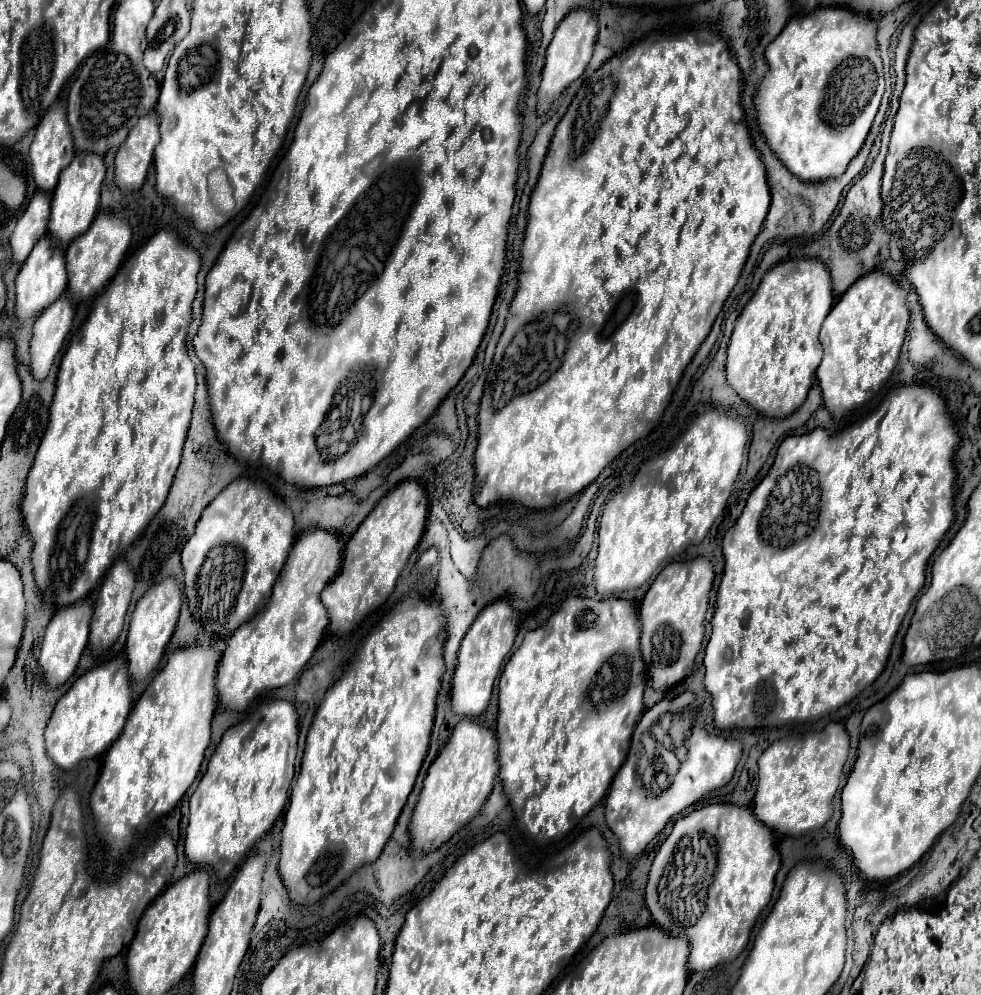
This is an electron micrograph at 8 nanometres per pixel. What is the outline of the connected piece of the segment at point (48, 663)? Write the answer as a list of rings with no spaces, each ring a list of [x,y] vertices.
[[[80,601],[74,603],[72,607],[62,607],[54,613],[52,621],[46,627],[44,639],[42,639],[42,647],[40,647],[40,659],[38,663],[44,669],[44,677],[52,687],[58,687],[62,683],[66,683],[72,673],[76,671],[78,659],[88,643],[88,633],[90,633],[90,617],[92,617],[92,607],[88,601]]]

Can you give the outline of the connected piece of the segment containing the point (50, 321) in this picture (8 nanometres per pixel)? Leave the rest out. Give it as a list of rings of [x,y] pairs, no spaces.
[[[62,295],[52,305],[48,305],[34,323],[34,335],[30,343],[32,375],[36,379],[46,379],[54,357],[58,355],[66,335],[72,329],[74,301],[70,295]]]

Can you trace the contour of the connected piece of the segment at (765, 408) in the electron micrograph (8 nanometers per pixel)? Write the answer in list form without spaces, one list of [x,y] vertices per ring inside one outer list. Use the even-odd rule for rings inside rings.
[[[790,259],[774,265],[734,325],[726,373],[730,387],[766,417],[788,417],[806,399],[822,359],[818,331],[834,305],[832,279],[818,259]]]

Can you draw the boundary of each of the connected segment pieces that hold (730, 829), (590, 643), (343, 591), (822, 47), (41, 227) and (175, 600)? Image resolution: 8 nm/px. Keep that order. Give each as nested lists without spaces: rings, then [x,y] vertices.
[[[718,803],[696,809],[674,823],[672,833],[652,861],[652,879],[660,879],[660,871],[664,871],[664,863],[668,863],[668,855],[676,851],[676,843],[680,843],[684,835],[700,835],[700,831],[716,839],[716,875],[712,875],[712,887],[708,887],[708,907],[704,907],[704,915],[700,915],[692,927],[684,927],[682,931],[690,941],[688,965],[692,971],[708,971],[718,963],[734,961],[744,951],[760,911],[772,897],[774,877],[780,869],[774,835],[754,817],[752,809]]]
[[[570,597],[562,603],[562,607],[550,615],[550,619],[540,625],[538,629],[526,633],[520,649],[508,659],[504,673],[500,675],[498,683],[498,723],[496,723],[496,737],[498,737],[498,761],[500,761],[500,781],[504,787],[504,793],[510,801],[510,807],[514,811],[516,821],[526,833],[540,835],[540,837],[554,837],[560,833],[566,833],[572,829],[608,791],[616,771],[620,765],[626,761],[628,747],[630,747],[630,737],[634,733],[636,723],[640,721],[644,713],[644,703],[642,703],[642,693],[646,687],[646,667],[644,659],[640,655],[640,617],[632,603],[624,599],[606,599],[606,601],[594,601],[594,599],[584,599],[584,597]]]
[[[406,479],[394,491],[384,495],[360,523],[346,545],[340,575],[322,591],[322,603],[330,617],[328,629],[332,633],[350,633],[370,611],[376,611],[390,597],[398,575],[406,567],[408,557],[424,533],[426,517],[426,491],[416,479]]]
[[[822,7],[816,9],[804,17],[794,17],[786,23],[786,27],[782,29],[782,33],[766,47],[766,61],[770,71],[766,73],[766,77],[760,83],[760,89],[756,93],[756,111],[758,111],[758,125],[762,135],[766,137],[770,149],[780,157],[780,161],[788,167],[788,171],[792,175],[796,175],[802,181],[824,181],[830,177],[838,177],[846,171],[848,163],[852,161],[852,157],[860,151],[872,121],[876,117],[876,111],[880,107],[880,99],[884,93],[884,73],[882,73],[882,59],[880,59],[880,51],[878,51],[878,43],[876,43],[876,21],[858,13],[852,13],[848,9],[842,7]]]
[[[36,191],[30,203],[26,205],[26,211],[22,213],[10,237],[12,257],[16,263],[24,263],[24,259],[32,251],[32,245],[36,245],[36,239],[46,235],[46,227],[50,219],[50,201],[52,195],[44,195],[44,191]]]
[[[162,579],[160,583],[152,585],[144,597],[136,603],[132,613],[128,639],[126,639],[126,657],[128,657],[128,671],[134,679],[146,679],[154,667],[158,667],[164,649],[174,633],[178,613],[182,607],[182,593],[180,585],[174,579]]]

